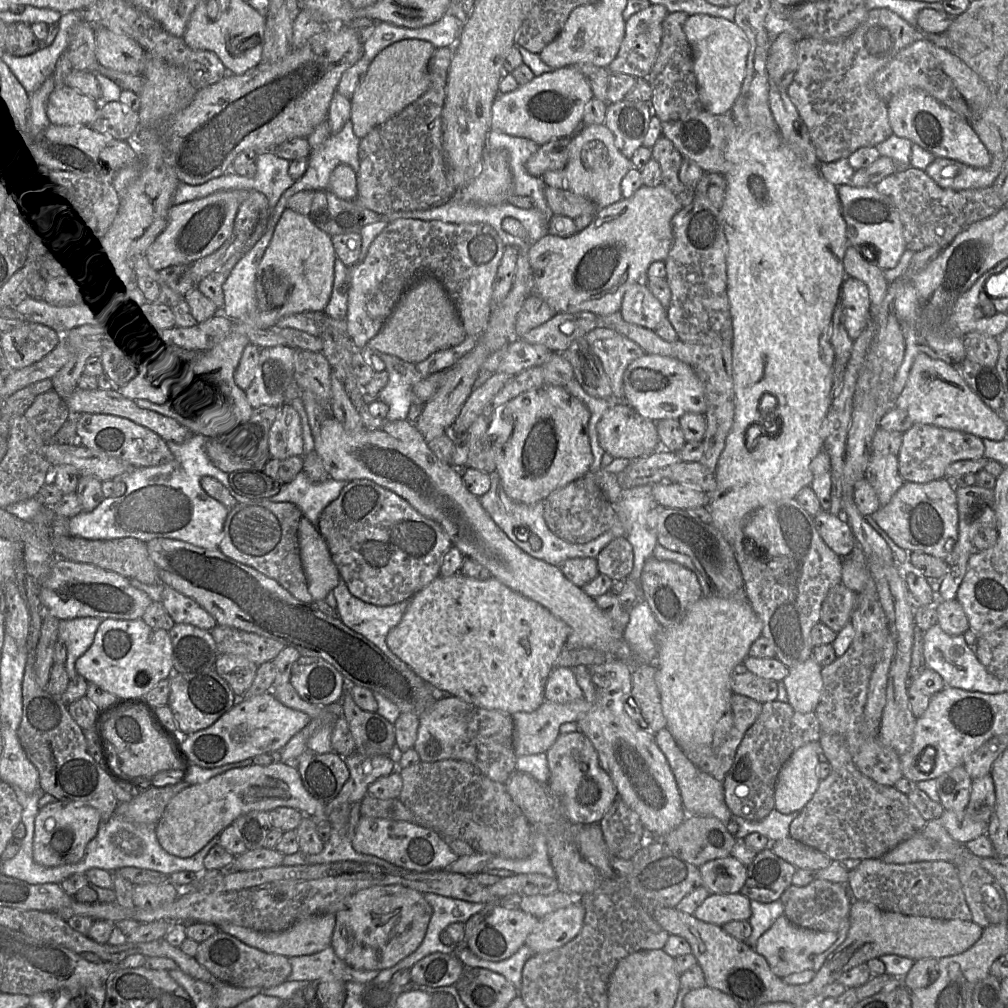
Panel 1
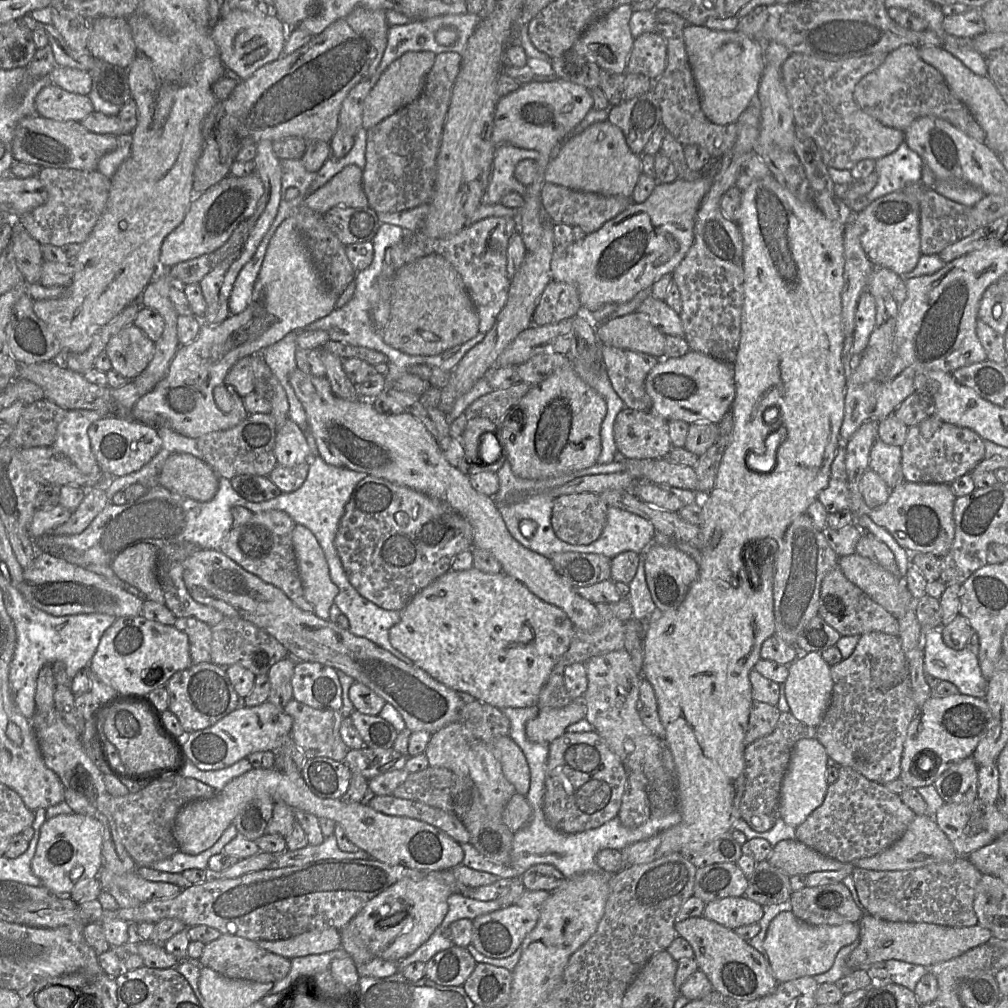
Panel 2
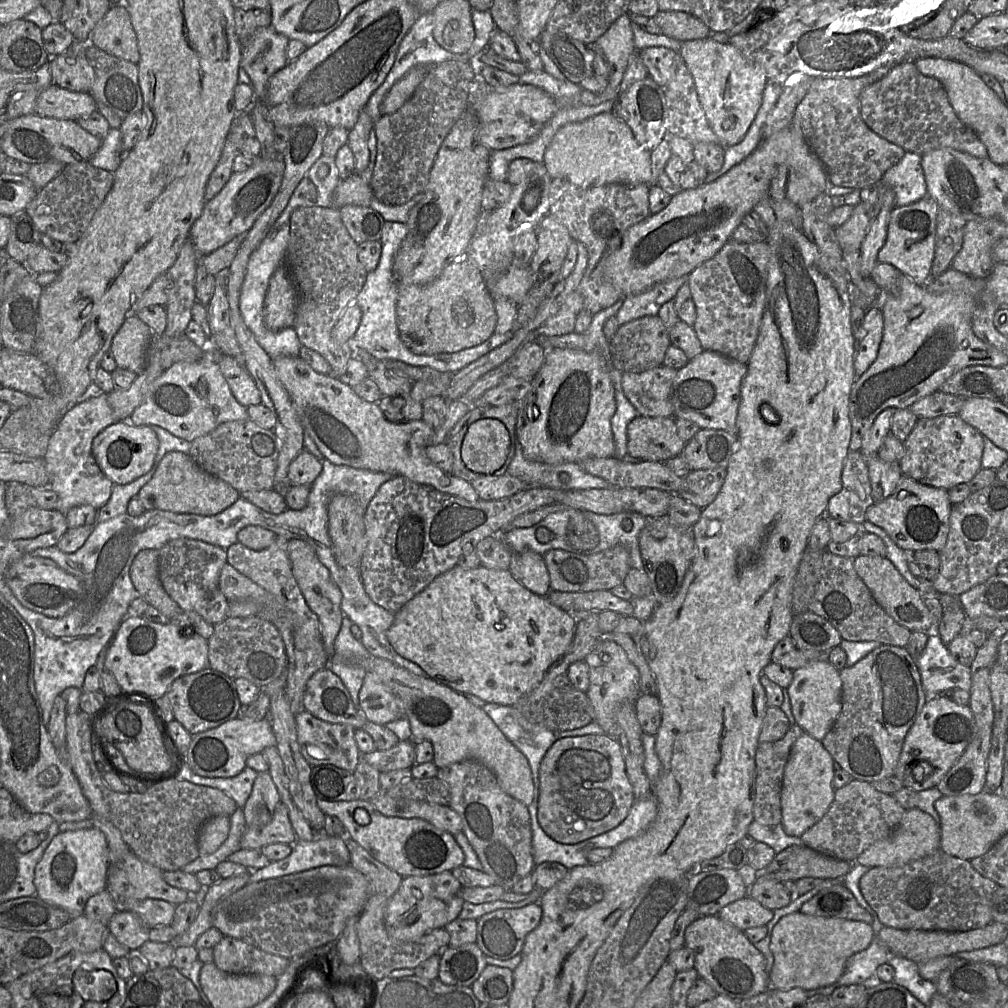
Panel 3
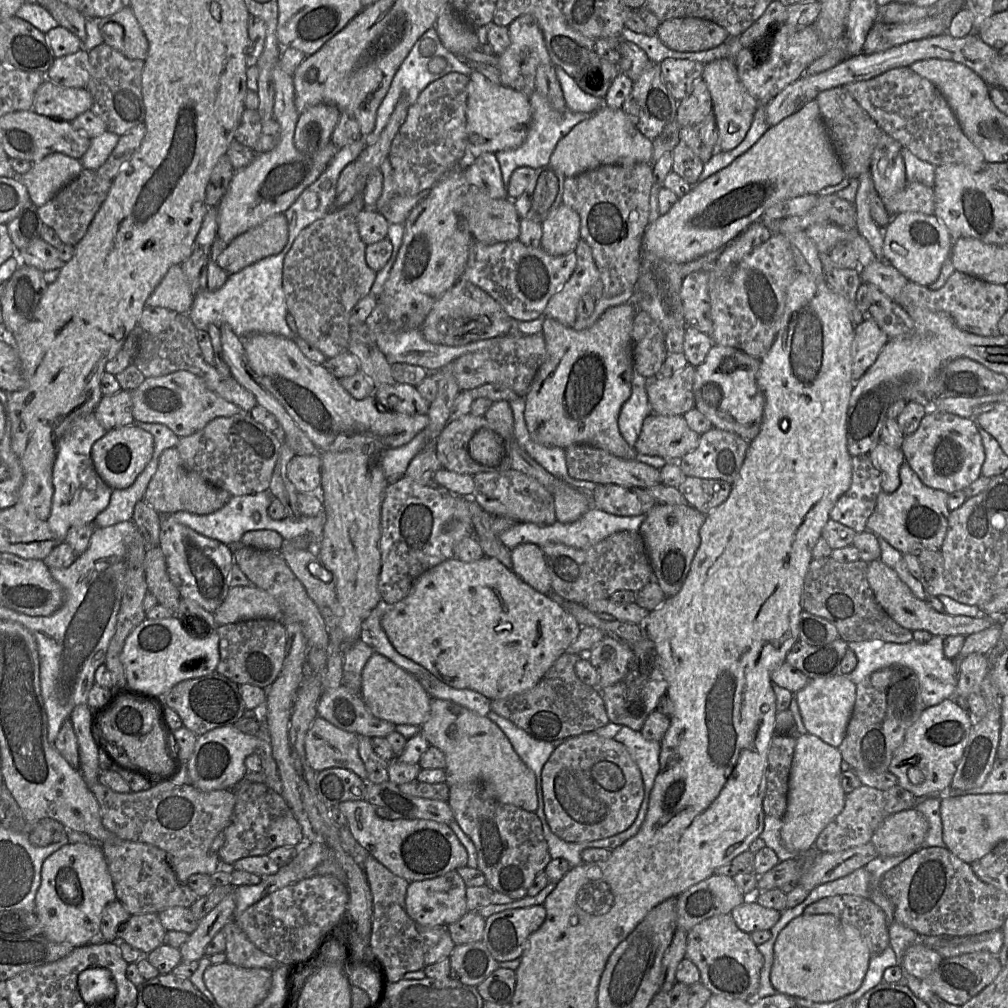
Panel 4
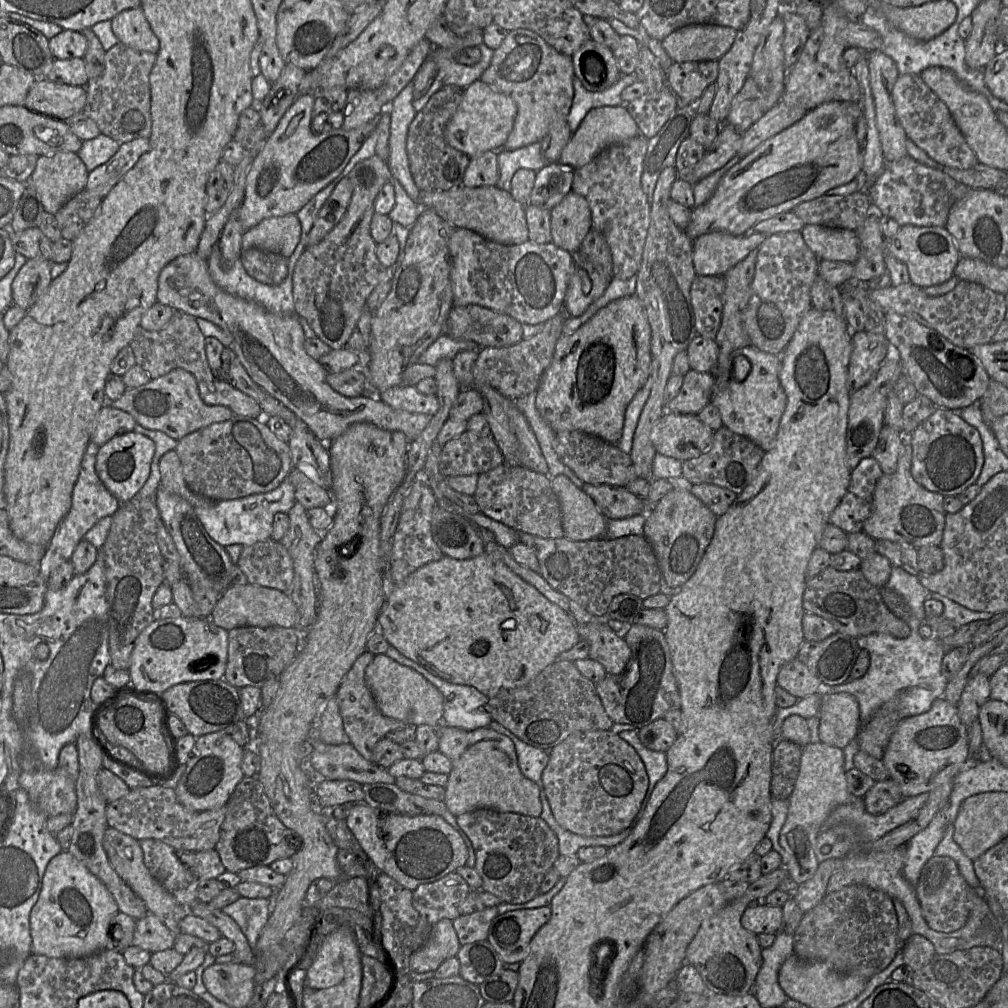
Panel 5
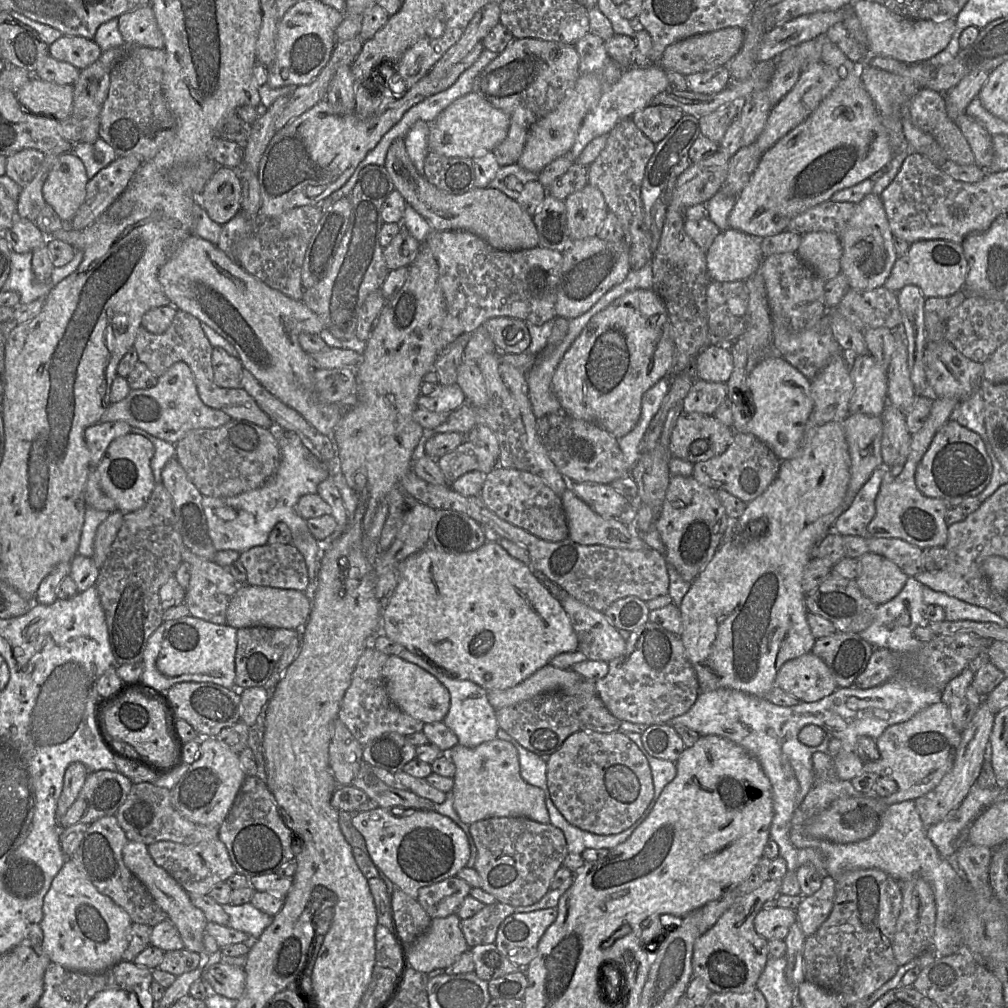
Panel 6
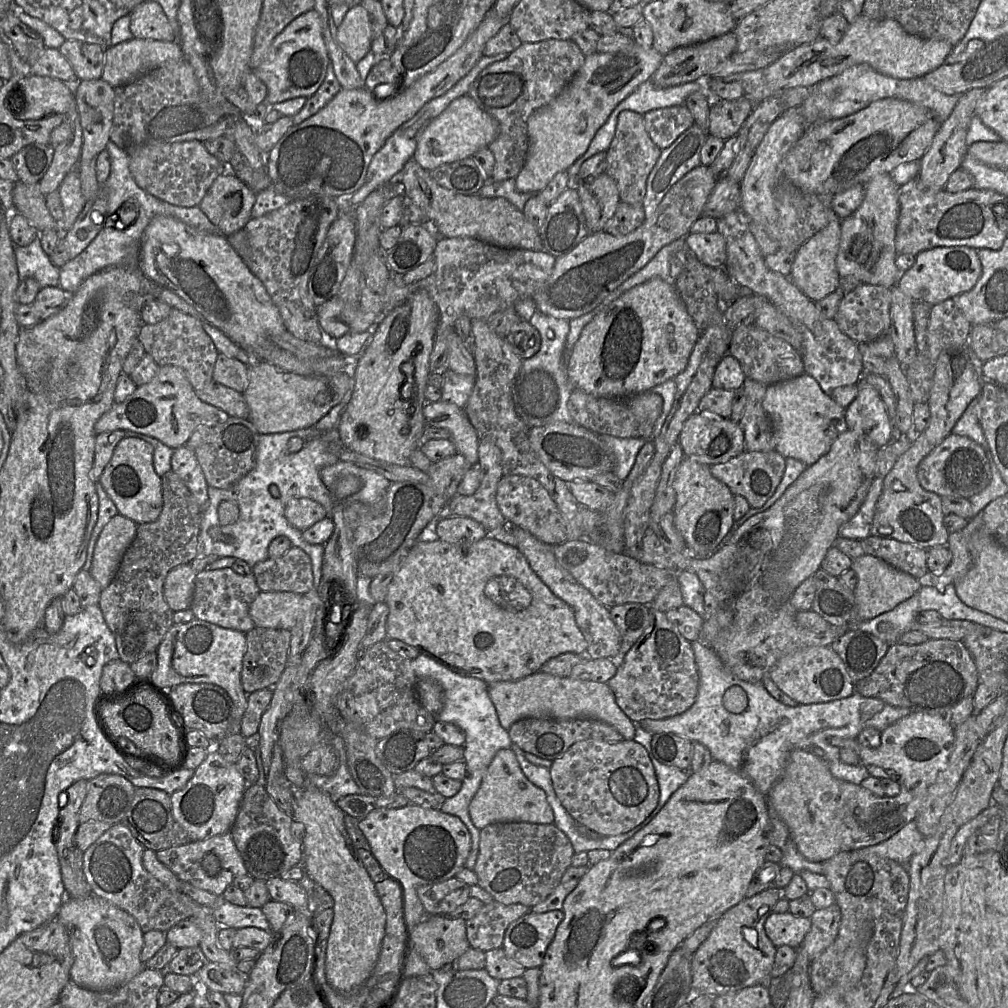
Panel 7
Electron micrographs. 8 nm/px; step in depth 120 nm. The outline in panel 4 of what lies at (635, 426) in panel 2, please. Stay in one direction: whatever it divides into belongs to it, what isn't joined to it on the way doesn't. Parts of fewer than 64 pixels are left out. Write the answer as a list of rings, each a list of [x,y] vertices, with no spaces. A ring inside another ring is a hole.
[[[649,414],[635,444],[638,454],[680,461],[697,448],[700,435],[689,428],[683,416]]]

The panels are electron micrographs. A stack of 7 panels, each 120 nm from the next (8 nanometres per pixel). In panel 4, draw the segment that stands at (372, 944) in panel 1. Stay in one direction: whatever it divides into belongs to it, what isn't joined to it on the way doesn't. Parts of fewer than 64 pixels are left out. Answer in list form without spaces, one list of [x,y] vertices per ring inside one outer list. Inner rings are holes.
[[[456,870],[431,879],[409,882],[405,896],[405,910],[410,918],[426,927],[448,926],[467,912],[466,884]]]

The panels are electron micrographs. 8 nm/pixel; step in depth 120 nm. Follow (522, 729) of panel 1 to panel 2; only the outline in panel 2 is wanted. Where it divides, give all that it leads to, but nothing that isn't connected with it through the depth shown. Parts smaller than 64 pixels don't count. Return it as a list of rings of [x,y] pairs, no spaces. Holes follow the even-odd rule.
[[[582,698],[573,699],[561,708],[543,708],[525,726],[527,738],[535,743],[548,743],[566,732],[566,728],[586,715],[587,707]]]

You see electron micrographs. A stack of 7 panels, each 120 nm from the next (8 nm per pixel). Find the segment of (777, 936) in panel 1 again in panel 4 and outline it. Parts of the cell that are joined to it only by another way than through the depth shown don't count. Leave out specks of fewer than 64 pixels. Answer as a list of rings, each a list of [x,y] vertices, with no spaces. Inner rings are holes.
[[[830,914],[802,915],[791,920],[774,944],[771,983],[777,993],[825,1003],[857,991],[869,967],[870,949],[860,931]]]

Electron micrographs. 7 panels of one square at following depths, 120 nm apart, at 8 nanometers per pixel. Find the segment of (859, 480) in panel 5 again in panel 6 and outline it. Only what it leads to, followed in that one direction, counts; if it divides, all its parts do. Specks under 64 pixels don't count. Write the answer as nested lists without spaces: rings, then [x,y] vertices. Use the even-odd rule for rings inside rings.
[[[884,468],[874,470],[852,503],[839,515],[833,524],[835,532],[842,536],[867,535],[867,525],[875,516],[875,500],[883,479]]]

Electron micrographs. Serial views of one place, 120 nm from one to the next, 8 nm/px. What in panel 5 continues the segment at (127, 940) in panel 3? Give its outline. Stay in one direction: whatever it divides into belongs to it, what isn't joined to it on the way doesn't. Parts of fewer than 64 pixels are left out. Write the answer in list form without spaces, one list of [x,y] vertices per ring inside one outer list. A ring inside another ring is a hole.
[[[154,914],[136,920],[132,945],[155,953],[173,948],[174,941],[175,935]]]

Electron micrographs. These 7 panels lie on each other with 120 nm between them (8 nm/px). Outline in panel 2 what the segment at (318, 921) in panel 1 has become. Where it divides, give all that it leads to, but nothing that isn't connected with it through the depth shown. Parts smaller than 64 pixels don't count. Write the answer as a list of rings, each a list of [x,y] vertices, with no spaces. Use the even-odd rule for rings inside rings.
[[[334,927],[316,928],[287,939],[256,943],[265,950],[292,959],[311,954],[322,954],[341,947],[340,930]]]

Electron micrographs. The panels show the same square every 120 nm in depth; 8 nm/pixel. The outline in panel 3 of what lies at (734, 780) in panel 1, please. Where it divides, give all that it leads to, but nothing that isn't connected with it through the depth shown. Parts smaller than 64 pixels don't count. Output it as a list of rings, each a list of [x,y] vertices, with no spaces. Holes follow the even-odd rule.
[[[796,723],[790,724],[785,736],[777,741],[759,743],[756,754],[756,778],[755,799],[753,804],[754,821],[762,826],[776,826],[782,821],[781,790],[784,777],[784,769],[789,759],[794,742],[804,733],[804,730]]]

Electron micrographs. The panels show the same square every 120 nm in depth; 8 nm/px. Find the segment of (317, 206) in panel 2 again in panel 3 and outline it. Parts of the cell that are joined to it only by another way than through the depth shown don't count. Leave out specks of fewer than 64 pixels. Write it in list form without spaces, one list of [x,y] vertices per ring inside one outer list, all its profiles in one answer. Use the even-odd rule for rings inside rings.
[[[353,173],[339,180],[333,192],[333,207],[338,210],[348,205],[369,207],[373,198],[370,184],[360,174]]]

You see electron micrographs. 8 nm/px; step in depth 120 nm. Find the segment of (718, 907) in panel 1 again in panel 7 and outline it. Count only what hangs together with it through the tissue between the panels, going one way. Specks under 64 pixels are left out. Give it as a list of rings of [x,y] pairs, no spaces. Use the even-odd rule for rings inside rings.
[[[772,912],[764,923],[765,933],[774,944],[799,948],[811,928],[810,918],[797,917],[790,912]]]

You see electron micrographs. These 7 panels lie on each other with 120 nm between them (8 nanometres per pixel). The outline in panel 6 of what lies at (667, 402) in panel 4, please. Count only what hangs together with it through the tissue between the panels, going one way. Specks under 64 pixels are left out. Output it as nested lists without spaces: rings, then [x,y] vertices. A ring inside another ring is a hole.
[[[695,379],[689,392],[682,401],[685,413],[713,415],[720,404],[727,398],[727,385],[721,382],[709,382]]]

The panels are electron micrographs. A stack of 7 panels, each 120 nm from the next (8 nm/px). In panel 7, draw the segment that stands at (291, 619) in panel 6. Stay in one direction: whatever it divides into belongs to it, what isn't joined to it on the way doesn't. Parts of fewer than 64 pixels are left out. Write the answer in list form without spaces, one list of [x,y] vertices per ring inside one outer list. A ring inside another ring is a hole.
[[[261,591],[251,603],[249,614],[258,628],[291,630],[305,606],[305,595]]]

